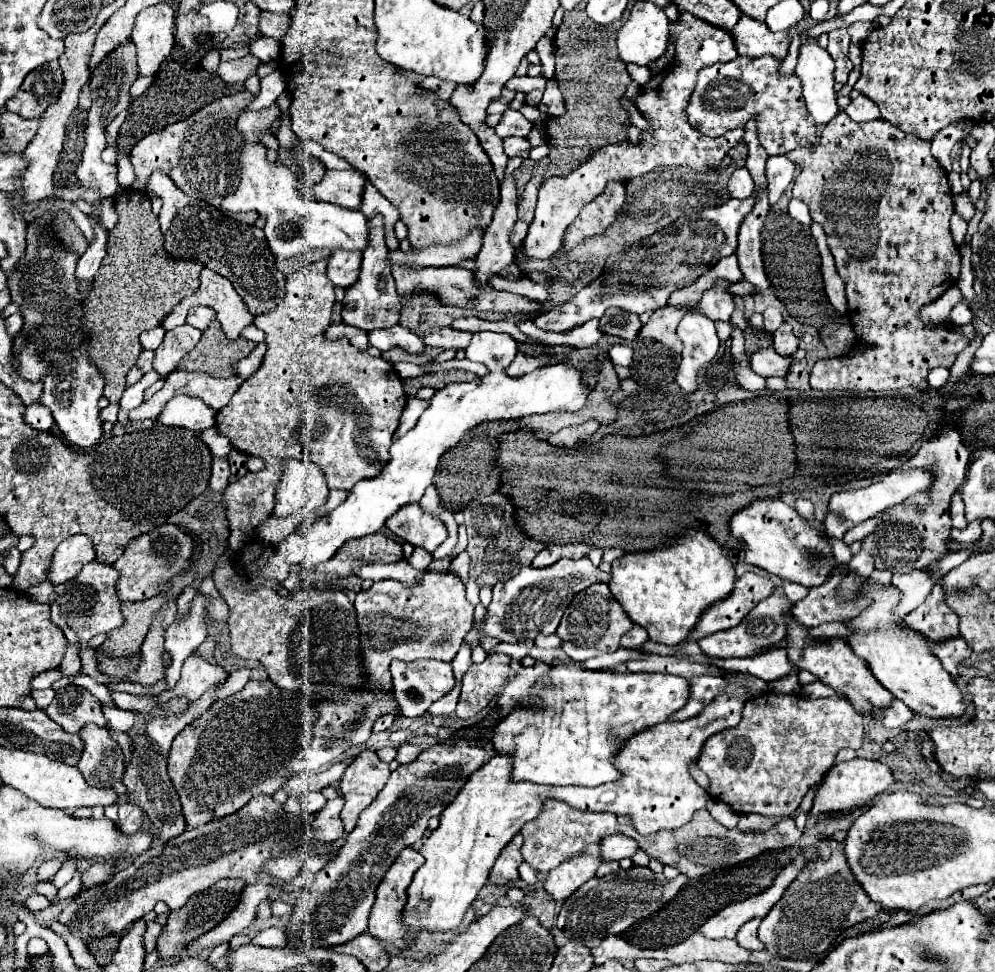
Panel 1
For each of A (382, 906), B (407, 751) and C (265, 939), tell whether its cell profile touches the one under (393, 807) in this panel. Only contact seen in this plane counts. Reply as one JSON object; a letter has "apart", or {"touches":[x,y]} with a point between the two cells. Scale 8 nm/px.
{"A":{"touches":[381,881]},"B":{"touches":[413,760]},"C":{"touches":[287,936]}}

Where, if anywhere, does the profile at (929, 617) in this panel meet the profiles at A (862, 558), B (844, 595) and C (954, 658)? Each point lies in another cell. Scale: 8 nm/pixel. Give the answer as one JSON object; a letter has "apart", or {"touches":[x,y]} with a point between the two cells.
{"A":"apart","B":{"touches":[916,628]},"C":{"touches":[944,640]}}

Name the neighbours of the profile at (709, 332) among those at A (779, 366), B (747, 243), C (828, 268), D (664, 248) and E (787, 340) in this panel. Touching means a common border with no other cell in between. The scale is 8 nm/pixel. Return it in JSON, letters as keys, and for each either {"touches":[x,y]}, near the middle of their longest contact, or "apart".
{"A":"apart","B":"apart","C":"apart","D":"apart","E":"apart"}

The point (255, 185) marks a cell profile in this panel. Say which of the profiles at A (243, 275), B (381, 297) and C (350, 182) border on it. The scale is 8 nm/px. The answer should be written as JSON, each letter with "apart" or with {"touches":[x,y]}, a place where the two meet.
{"A":{"touches":[266,242]},"B":{"touches":[367,235]},"C":{"touches":[333,203]}}

